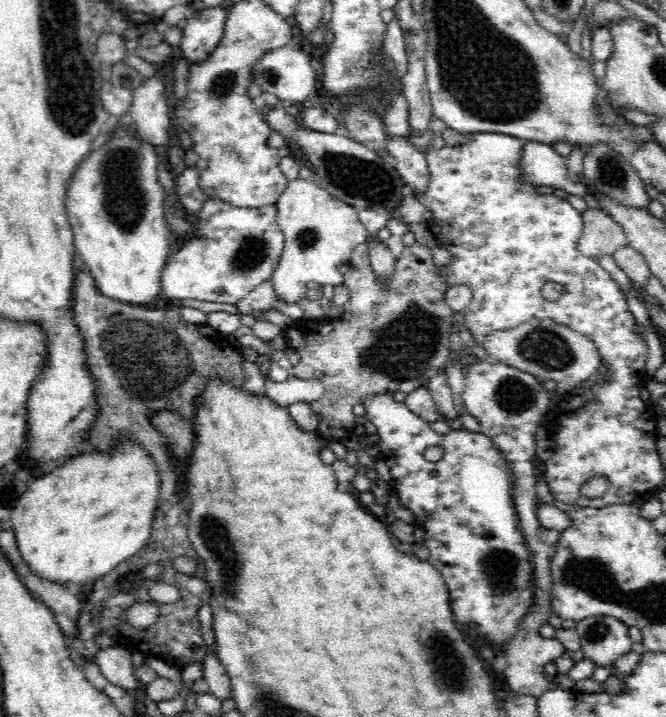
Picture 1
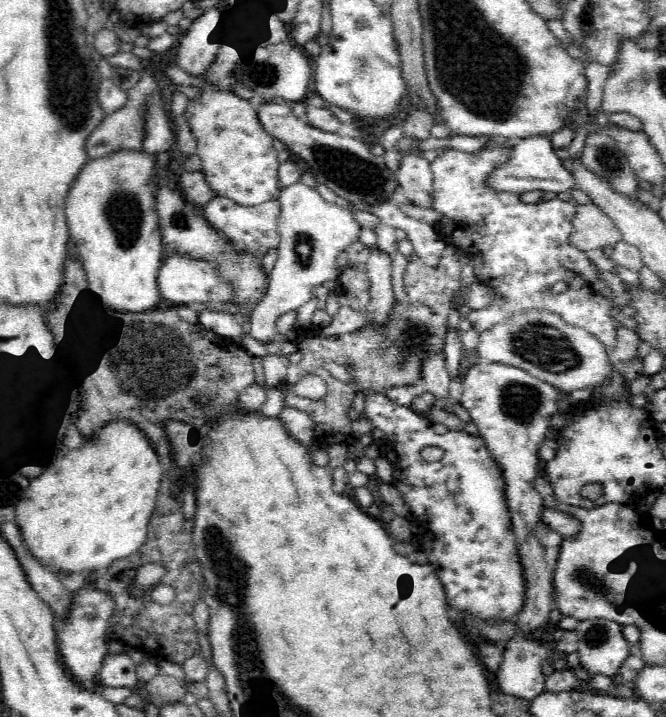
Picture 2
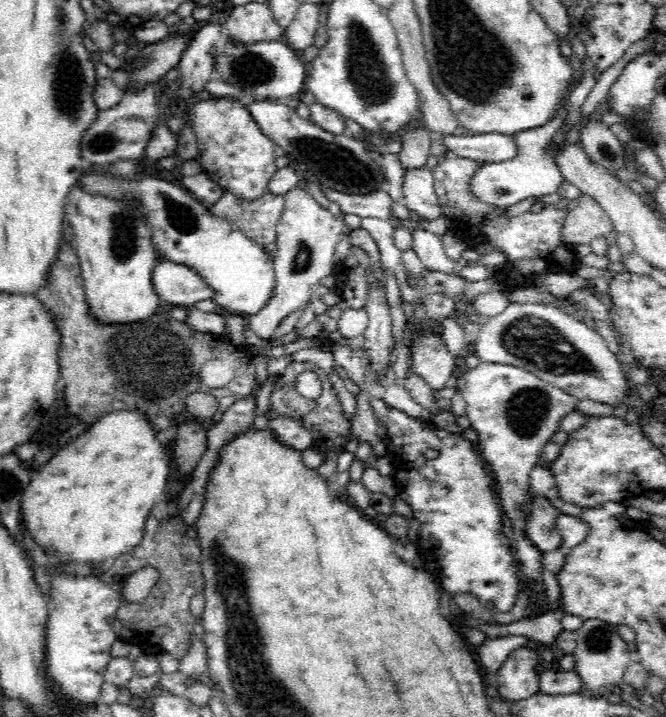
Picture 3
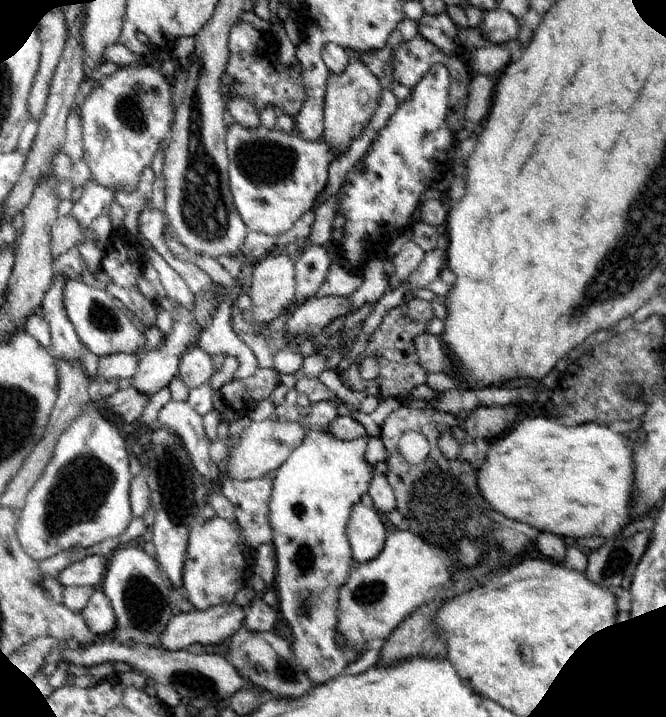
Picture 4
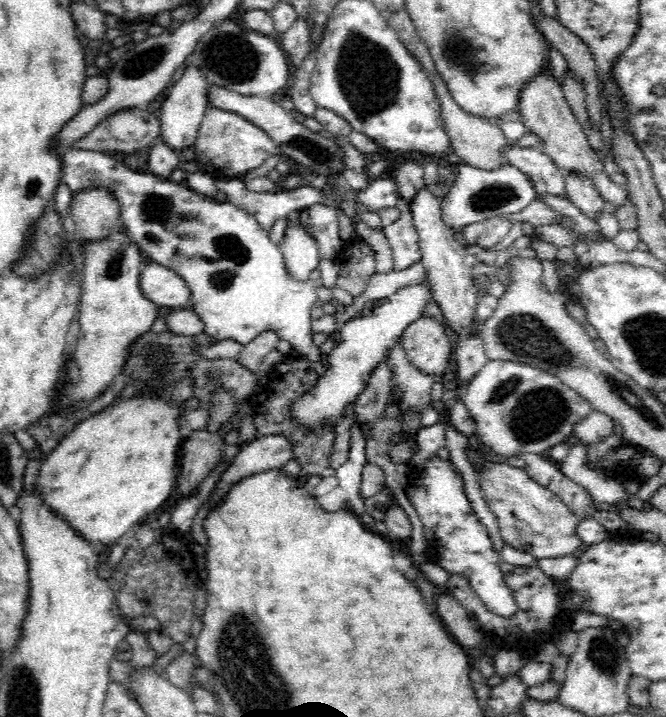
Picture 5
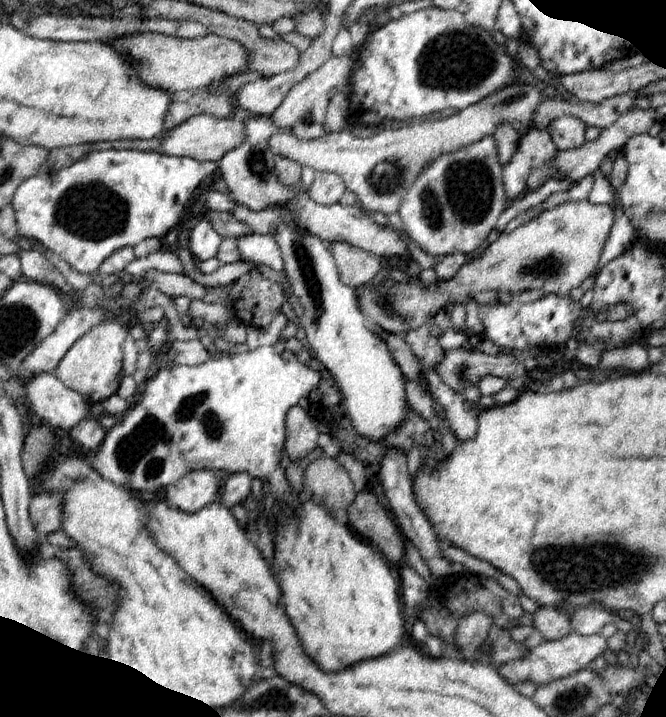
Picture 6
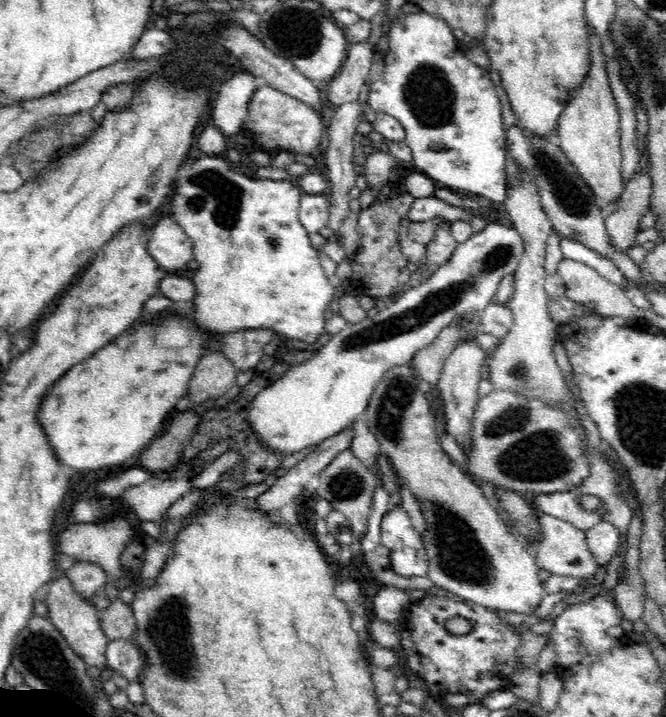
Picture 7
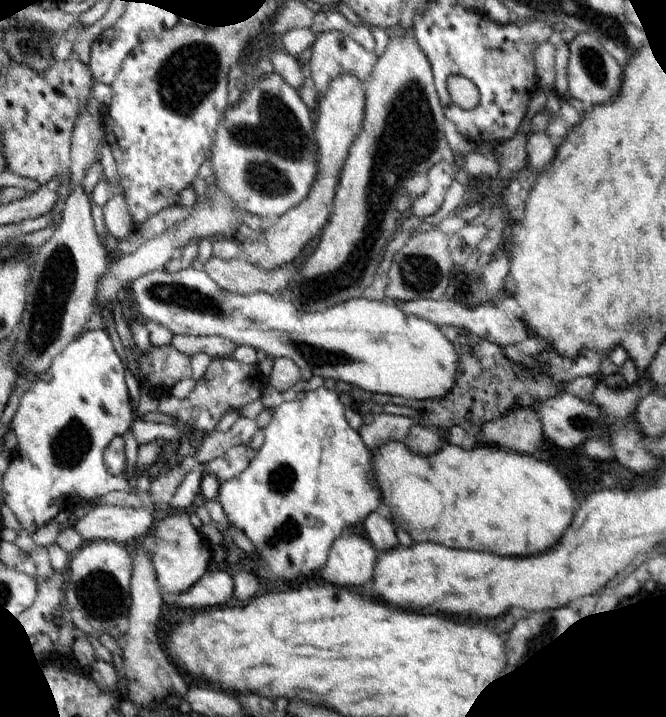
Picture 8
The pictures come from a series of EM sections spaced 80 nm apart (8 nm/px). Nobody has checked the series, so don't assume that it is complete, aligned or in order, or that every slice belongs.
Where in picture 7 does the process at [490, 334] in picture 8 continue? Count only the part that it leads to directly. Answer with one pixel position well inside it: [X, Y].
[286, 491]

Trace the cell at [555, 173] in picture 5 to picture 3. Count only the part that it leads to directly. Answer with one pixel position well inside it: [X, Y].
[491, 148]

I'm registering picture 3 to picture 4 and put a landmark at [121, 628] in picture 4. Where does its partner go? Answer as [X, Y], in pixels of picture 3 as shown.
[232, 31]

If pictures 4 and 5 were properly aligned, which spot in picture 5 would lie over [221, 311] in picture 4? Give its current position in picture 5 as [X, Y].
[436, 293]

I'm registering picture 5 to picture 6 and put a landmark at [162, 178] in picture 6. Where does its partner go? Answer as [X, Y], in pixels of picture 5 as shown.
[426, 128]

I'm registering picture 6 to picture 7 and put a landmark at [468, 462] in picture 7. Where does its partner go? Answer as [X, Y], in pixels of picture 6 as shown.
[461, 246]

